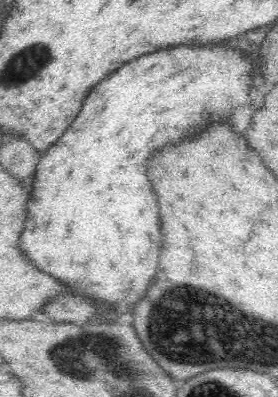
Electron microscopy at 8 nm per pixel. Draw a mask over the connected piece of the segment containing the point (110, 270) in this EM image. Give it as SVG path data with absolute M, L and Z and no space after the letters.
M183 44L139 56L101 80L89 92L75 122L39 160L27 204L29 216L19 242L29 262L63 278L61 282L81 296L111 306L109 314L101 316L115 320L127 312L153 282L161 250L159 204L147 178L147 162L159 148L195 136L203 122L229 120L235 108L249 104L253 74L253 58L247 52L221 44Z

